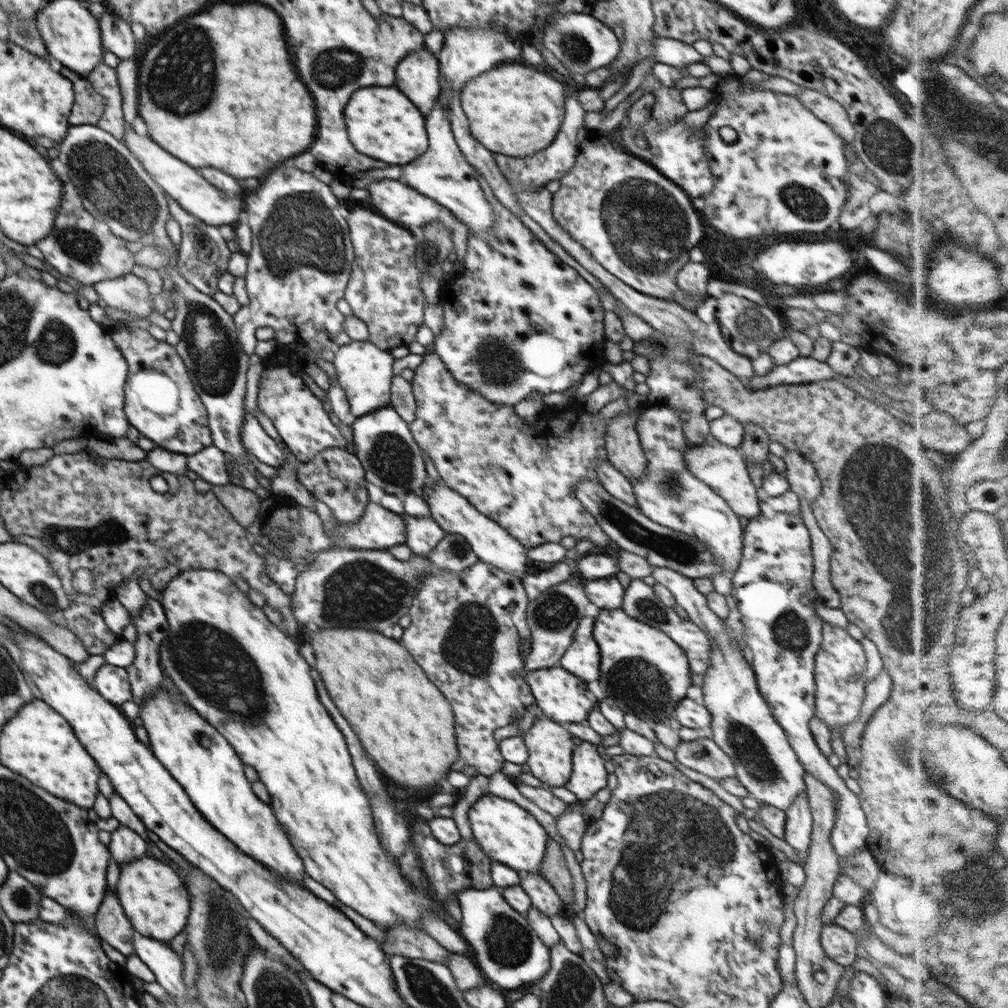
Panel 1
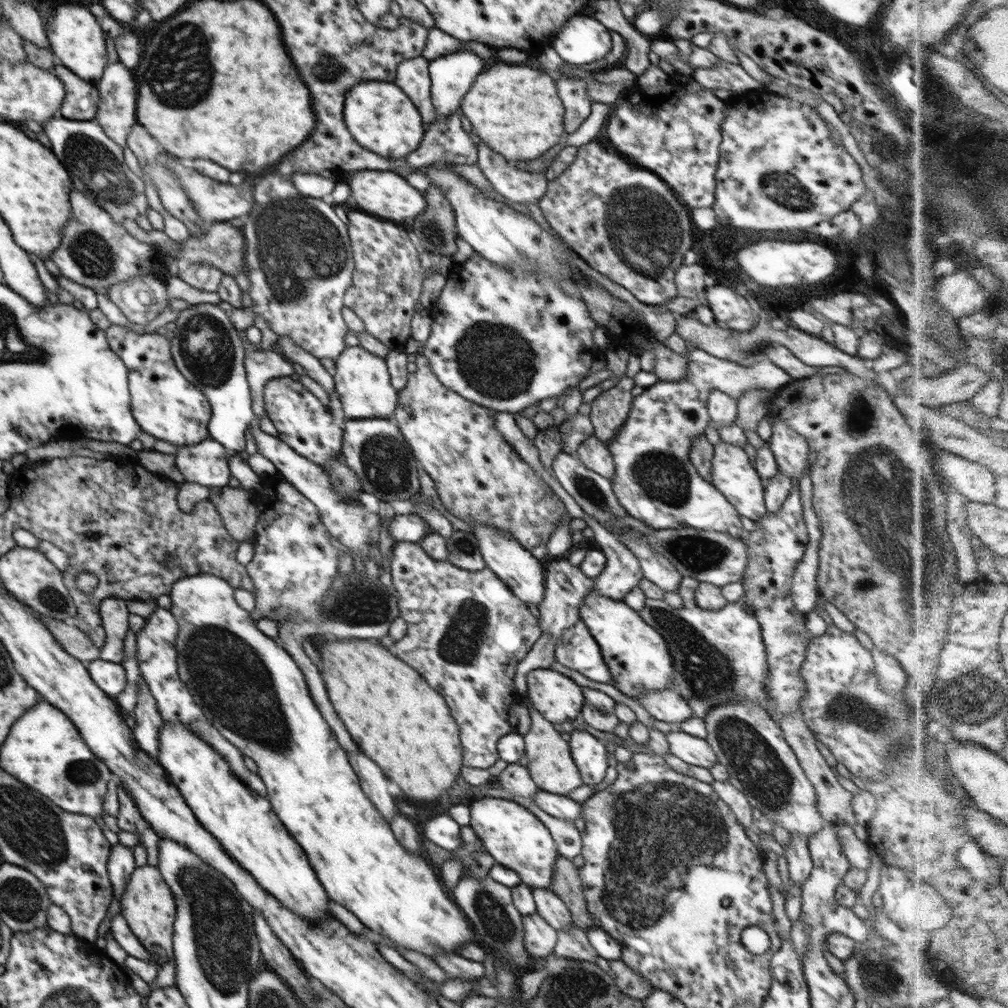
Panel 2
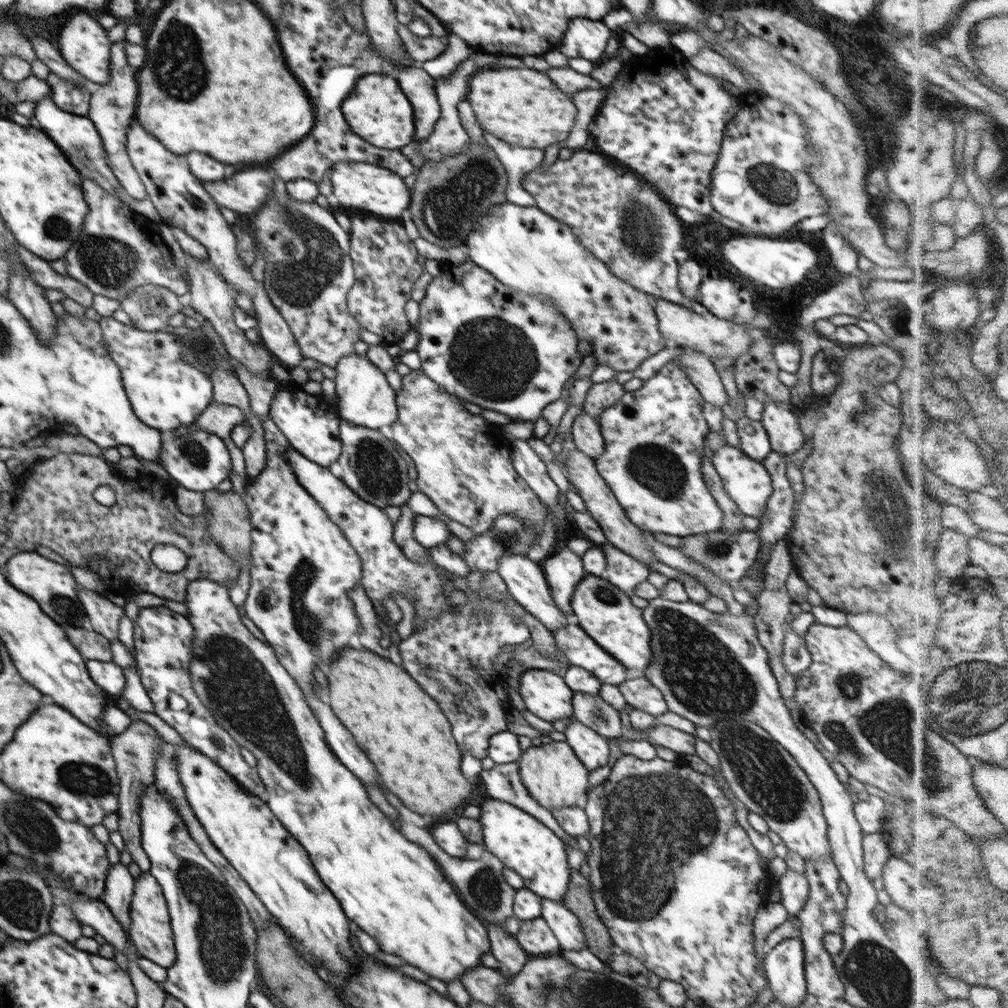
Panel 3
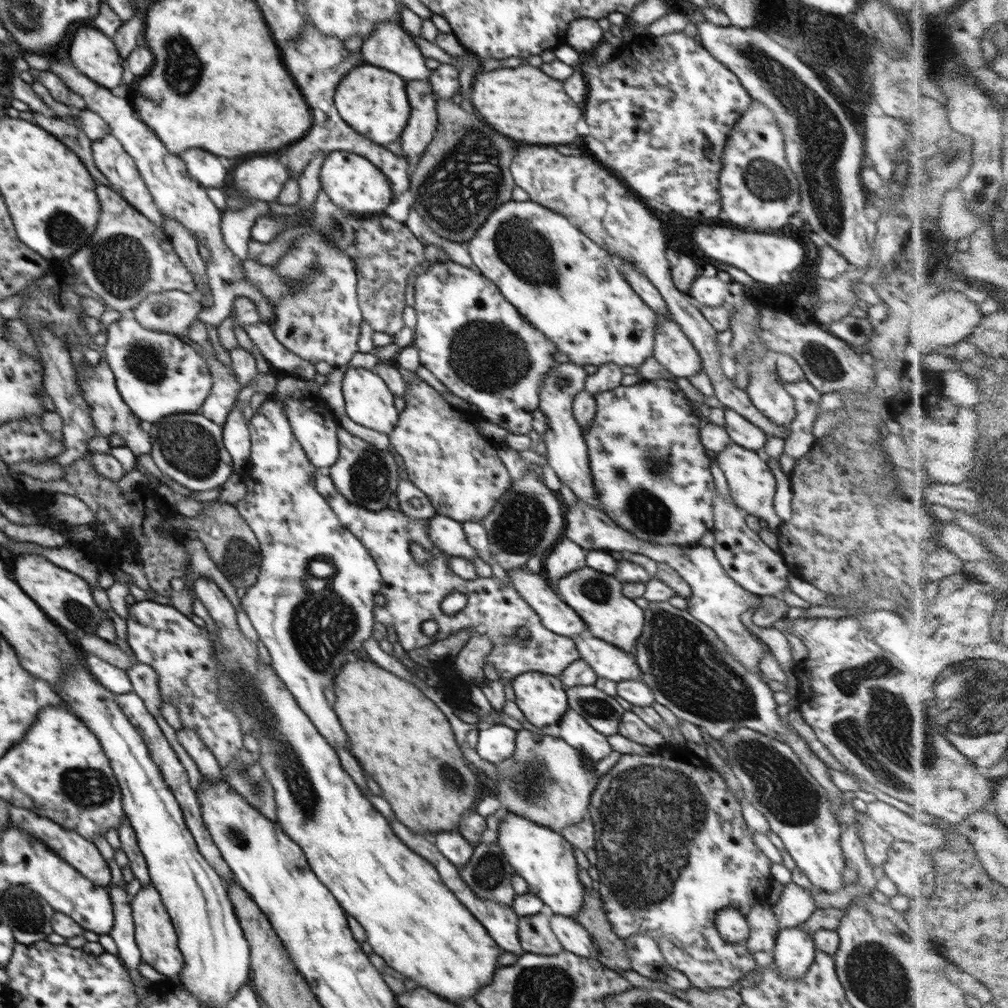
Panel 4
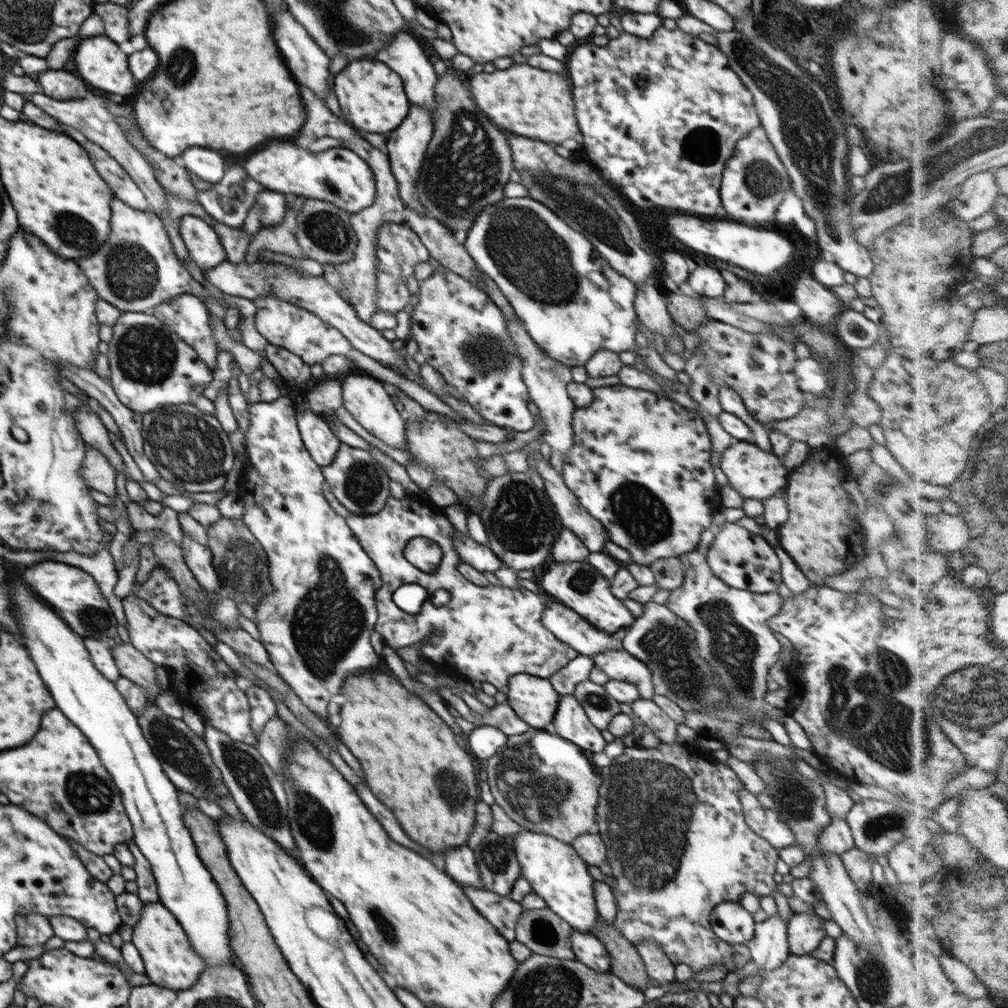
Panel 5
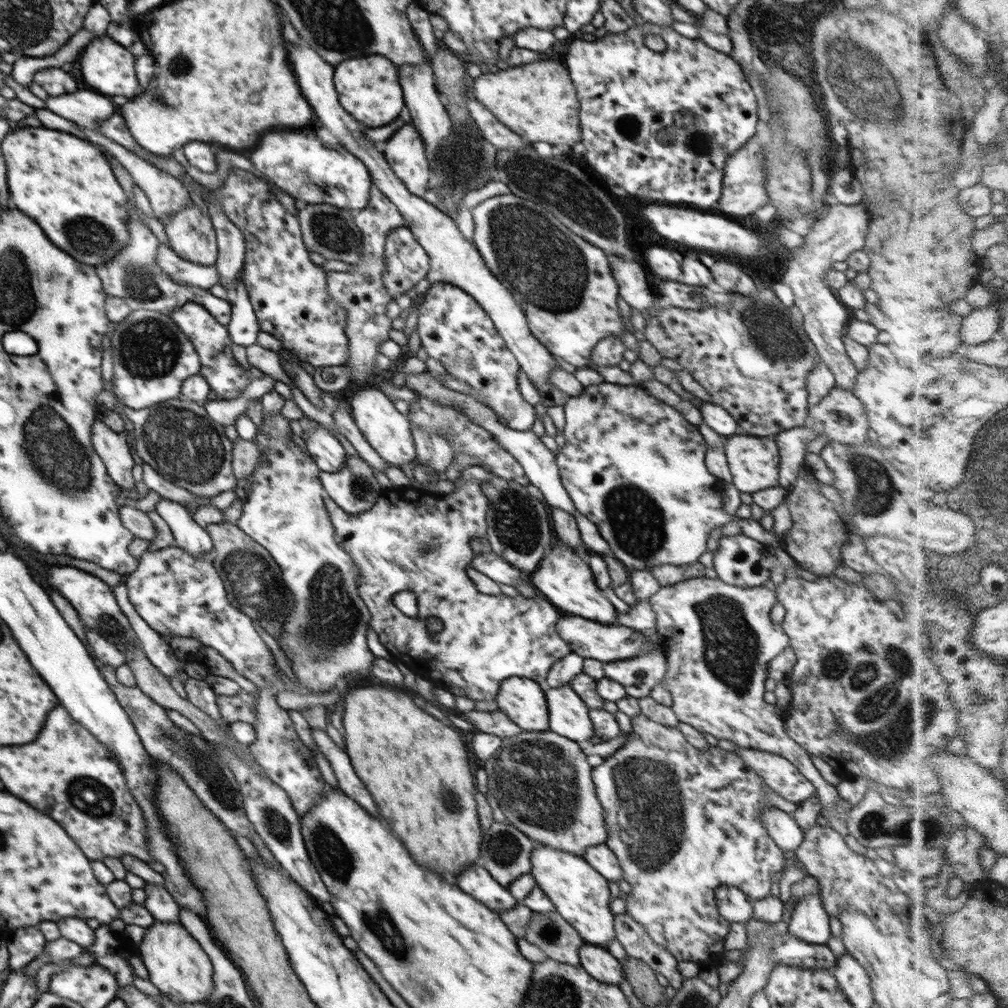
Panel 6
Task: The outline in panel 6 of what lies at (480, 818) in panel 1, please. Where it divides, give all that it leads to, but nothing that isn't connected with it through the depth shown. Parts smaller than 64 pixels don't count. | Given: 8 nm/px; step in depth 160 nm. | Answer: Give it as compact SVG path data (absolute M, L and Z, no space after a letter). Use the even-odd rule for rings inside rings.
M537 844L531 850L530 860L530 873L535 884L552 901L557 913L578 931L585 943L607 948L608 943L615 938L615 914L611 911L609 881L606 881L583 856L546 845Z

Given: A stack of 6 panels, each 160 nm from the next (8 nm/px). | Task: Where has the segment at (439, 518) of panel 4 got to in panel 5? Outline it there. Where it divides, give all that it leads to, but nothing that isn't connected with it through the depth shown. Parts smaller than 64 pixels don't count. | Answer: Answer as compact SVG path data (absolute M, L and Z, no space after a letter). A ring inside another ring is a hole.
M456 531L456 538L454 538L454 549L456 549L460 560L470 564L480 573L494 574L504 567L502 561L490 551L489 547L477 544L472 538L468 538L458 531Z

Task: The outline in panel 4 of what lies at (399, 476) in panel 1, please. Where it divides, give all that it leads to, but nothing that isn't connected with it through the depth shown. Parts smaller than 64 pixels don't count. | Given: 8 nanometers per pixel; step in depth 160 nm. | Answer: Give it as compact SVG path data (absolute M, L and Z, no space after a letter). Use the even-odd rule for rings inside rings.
M342 427L337 430L337 437L339 457L325 472L330 475L338 492L352 504L374 512L389 508L388 502L397 493L399 478L403 475L394 460L393 452L380 450Z

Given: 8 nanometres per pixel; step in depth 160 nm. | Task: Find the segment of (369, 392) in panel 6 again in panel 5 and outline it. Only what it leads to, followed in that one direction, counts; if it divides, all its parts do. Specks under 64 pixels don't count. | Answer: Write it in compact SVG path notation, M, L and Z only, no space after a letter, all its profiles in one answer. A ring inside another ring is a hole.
M356 370L349 371L341 381L341 391L343 406L362 428L365 428L370 434L373 434L388 446L405 450L405 414L396 408L394 397L387 393L381 381L374 376L368 376L366 373L362 375L356 373Z

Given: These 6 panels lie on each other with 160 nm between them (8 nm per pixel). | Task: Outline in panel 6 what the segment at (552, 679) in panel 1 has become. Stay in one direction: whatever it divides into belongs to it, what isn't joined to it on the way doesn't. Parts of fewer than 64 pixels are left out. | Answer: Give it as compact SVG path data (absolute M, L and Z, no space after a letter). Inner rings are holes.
M510 677L501 682L495 700L502 711L523 731L546 731L549 714L545 689L535 680Z

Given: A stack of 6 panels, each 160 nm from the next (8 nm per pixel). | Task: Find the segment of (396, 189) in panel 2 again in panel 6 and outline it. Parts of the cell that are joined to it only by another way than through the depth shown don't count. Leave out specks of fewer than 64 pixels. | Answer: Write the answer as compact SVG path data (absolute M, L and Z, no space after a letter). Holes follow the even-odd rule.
M300 129L266 134L249 159L256 170L260 170L278 189L290 194L294 199L300 198L310 204L331 204L351 211L363 209L368 204L373 184L367 166L342 145L325 144L317 139L312 131Z

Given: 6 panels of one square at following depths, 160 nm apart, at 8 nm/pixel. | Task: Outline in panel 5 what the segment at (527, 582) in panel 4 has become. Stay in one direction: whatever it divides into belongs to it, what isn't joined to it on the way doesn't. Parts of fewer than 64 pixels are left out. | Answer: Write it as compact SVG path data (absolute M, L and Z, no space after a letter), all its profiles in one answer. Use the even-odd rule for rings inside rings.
M545 596L546 610L542 613L541 621L558 640L569 644L580 655L590 658L596 656L596 653L618 648L614 634L595 628L568 606Z

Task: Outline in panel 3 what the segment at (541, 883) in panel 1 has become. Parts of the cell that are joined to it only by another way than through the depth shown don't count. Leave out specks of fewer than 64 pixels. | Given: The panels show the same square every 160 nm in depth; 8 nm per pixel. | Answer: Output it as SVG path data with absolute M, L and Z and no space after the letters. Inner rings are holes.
M541 899L541 917L559 940L560 948L577 951L588 947L579 918L562 902Z

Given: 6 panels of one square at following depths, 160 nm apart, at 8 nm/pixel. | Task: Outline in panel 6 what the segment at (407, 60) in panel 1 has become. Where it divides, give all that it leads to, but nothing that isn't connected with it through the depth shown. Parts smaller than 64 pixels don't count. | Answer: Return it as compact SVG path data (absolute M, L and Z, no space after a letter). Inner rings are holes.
M408 120L408 124L402 125L388 140L385 141L383 154L388 161L390 168L394 171L394 175L402 181L404 187L406 187L412 195L420 198L426 197L429 182L431 180L430 158L425 153L424 141L422 140L418 129L414 128Z

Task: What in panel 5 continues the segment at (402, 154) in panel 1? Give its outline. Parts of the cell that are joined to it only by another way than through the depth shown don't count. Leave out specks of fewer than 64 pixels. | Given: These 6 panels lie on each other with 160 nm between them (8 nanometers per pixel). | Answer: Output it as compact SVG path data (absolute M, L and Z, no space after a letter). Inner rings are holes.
M373 59L348 62L348 66L334 78L334 92L340 102L342 116L346 116L346 120L356 128L374 134L382 135L398 128L412 105L400 76L386 64Z

